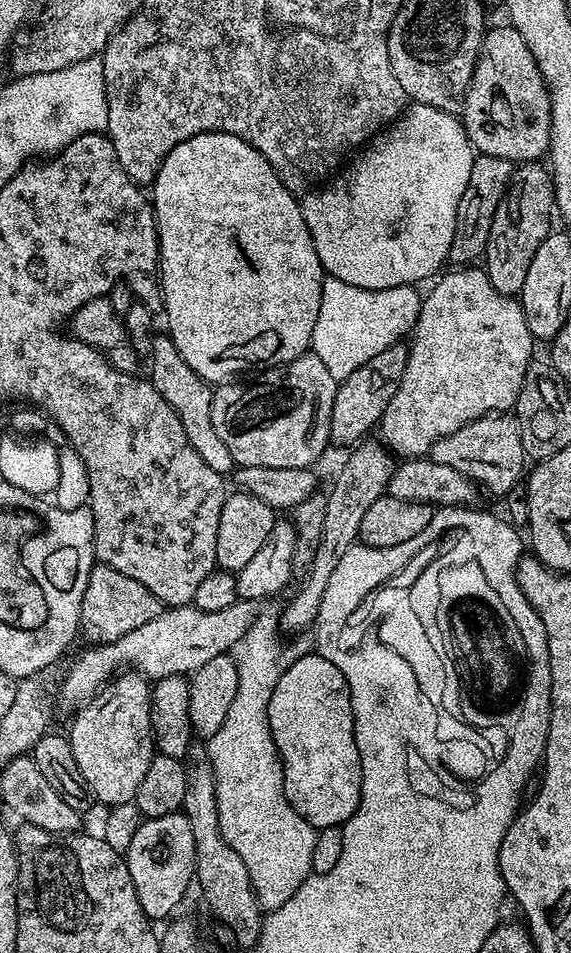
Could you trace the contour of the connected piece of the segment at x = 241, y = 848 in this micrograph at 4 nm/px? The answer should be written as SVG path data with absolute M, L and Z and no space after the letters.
M262 610L257 613L250 630L246 630L246 634L242 634L236 643L234 659L238 666L238 692L234 694L234 703L230 705L230 714L226 714L226 722L222 722L218 734L210 737L206 744L215 776L220 832L245 863L257 902L265 913L276 912L286 906L294 890L298 890L298 886L311 875L311 855L314 854L314 843L317 842L317 829L290 806L285 796L284 768L276 753L276 743L268 721L268 701L273 696L274 686L293 662L306 652L300 642L284 645L276 634L279 634L279 630L279 615Z

